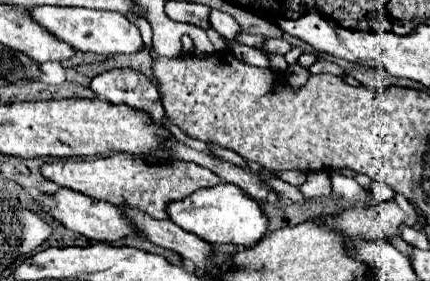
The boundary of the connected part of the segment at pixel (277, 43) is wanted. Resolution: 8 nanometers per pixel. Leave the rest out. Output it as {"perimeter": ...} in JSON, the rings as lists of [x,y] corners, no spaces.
{"perimeter":[[[265,40],[265,52],[275,52],[275,54],[287,54],[291,50],[291,44],[285,40]]]}

